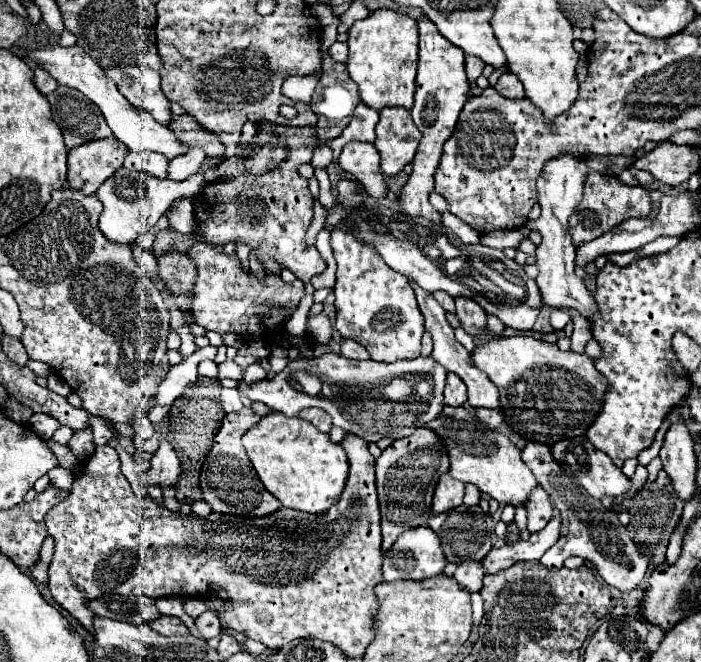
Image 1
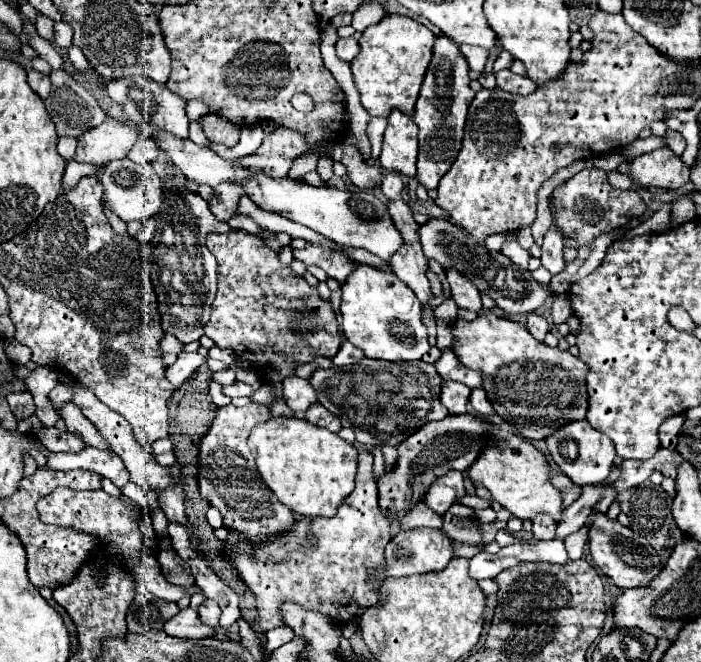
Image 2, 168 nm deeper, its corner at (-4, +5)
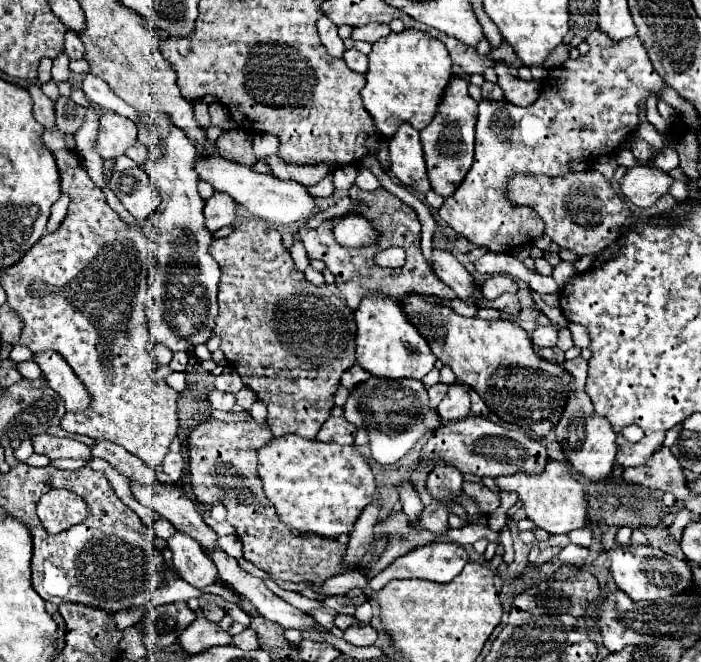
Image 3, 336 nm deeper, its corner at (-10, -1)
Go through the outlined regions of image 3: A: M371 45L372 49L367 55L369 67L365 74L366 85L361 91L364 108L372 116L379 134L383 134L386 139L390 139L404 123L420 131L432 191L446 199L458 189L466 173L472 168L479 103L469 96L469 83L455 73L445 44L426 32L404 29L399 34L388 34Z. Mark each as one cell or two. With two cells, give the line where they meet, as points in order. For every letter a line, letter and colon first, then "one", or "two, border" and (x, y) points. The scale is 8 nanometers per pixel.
A: two, border (455, 73), (447, 84), (432, 119), (421, 131)

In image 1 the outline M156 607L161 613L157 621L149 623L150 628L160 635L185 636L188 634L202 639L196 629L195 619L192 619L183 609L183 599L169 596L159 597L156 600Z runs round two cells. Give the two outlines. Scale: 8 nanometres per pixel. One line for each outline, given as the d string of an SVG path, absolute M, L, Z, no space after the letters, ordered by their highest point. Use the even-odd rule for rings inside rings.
M169 595L168 597L159 597L156 600L156 607L161 615L178 617L188 627L191 635L202 639L200 632L196 629L195 619L192 619L183 609L182 598Z
M161 615L157 621L149 623L149 626L160 635L185 636L190 634L188 627L174 616Z

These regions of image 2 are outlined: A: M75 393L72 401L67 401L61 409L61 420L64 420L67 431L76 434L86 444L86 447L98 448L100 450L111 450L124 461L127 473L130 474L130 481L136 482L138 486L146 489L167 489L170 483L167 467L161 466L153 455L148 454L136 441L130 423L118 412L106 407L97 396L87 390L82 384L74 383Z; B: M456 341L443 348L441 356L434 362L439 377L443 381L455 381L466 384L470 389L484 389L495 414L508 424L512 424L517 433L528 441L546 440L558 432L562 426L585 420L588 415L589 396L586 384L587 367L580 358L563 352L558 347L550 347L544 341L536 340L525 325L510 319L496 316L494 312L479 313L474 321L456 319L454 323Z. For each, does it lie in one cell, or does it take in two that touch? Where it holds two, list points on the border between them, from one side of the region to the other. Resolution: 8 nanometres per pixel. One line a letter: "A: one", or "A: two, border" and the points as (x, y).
A: two, border (70, 401), (81, 410), (81, 413), (95, 427), (109, 448)
B: two, border (452, 345), (453, 352), (465, 366), (477, 369), (481, 373), (482, 388)

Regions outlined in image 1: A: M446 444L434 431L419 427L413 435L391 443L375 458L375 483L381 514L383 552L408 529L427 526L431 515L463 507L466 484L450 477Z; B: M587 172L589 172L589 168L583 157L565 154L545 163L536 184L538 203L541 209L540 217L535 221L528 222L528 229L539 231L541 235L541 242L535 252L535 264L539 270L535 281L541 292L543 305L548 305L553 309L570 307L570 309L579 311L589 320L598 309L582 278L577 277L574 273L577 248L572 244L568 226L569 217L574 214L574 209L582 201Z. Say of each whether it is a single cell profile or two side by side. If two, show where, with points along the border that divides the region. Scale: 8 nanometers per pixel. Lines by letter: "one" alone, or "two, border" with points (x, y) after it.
A: two, border (448, 474), (443, 474), (435, 484), (430, 507), (432, 514)
B: one

